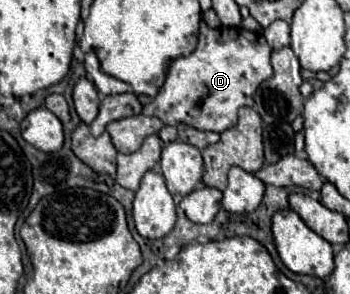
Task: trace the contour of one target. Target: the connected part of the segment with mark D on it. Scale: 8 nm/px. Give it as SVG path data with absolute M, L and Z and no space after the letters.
M201 21L199 43L197 43L195 51L187 57L173 59L163 87L159 89L157 97L149 105L143 107L143 115L159 117L167 125L185 123L185 125L195 127L199 131L223 133L237 123L239 107L245 107L245 105L251 107L253 105L253 93L257 91L261 81L265 81L267 77L273 75L269 59L271 59L271 47L267 45L267 41L261 33L253 33L253 31L247 31L241 27L237 27L237 29L225 29L225 27L209 29Z

